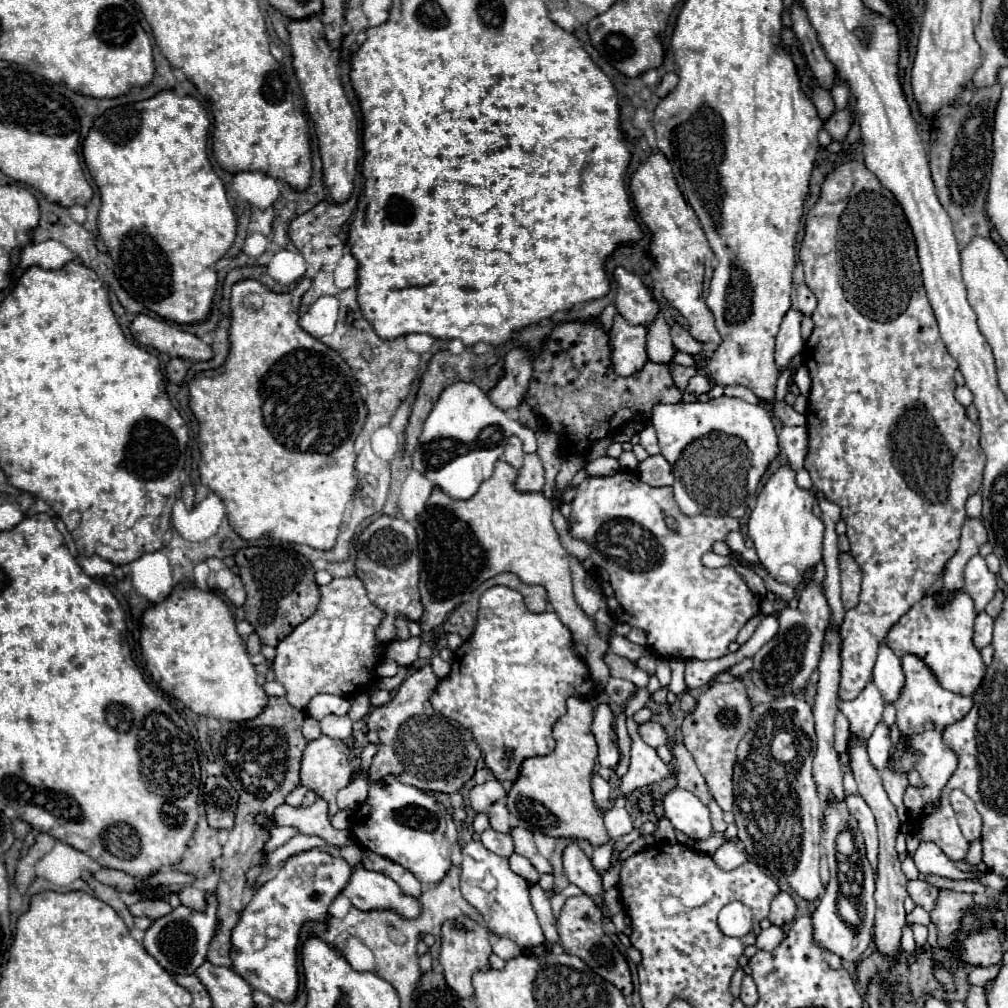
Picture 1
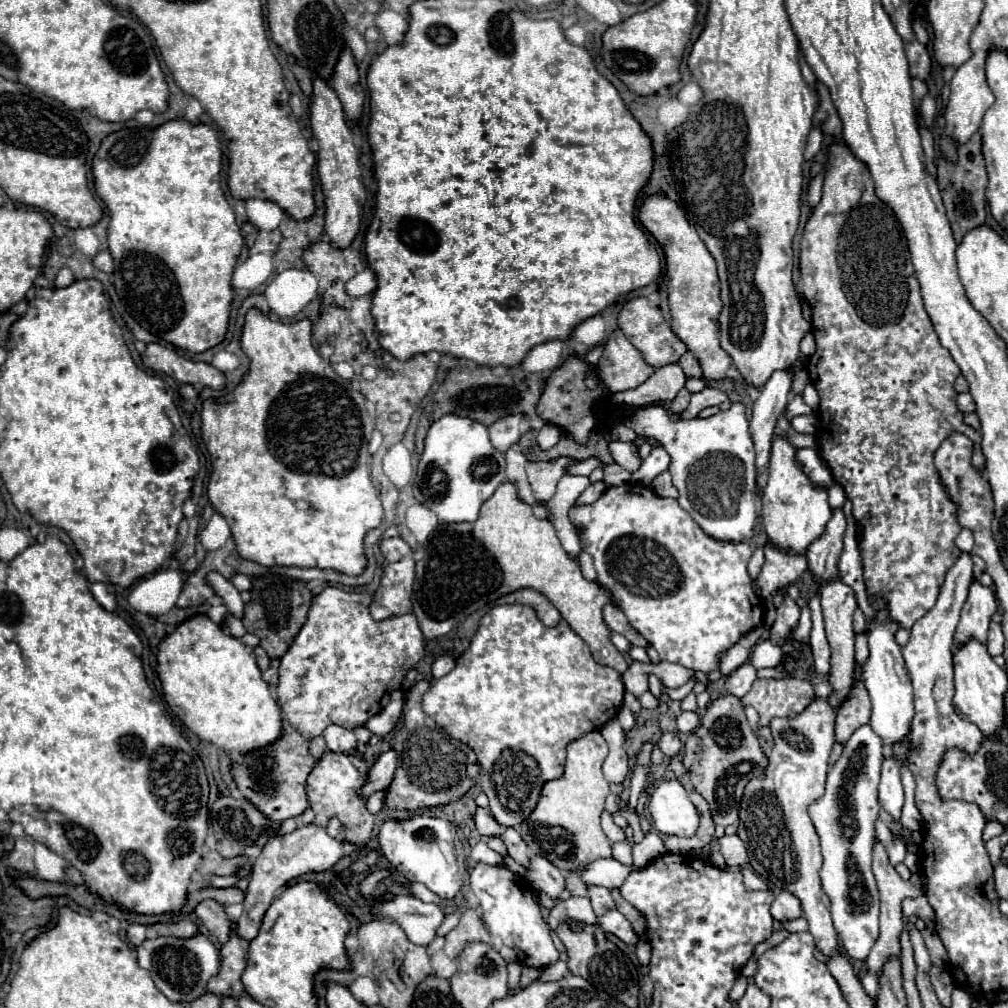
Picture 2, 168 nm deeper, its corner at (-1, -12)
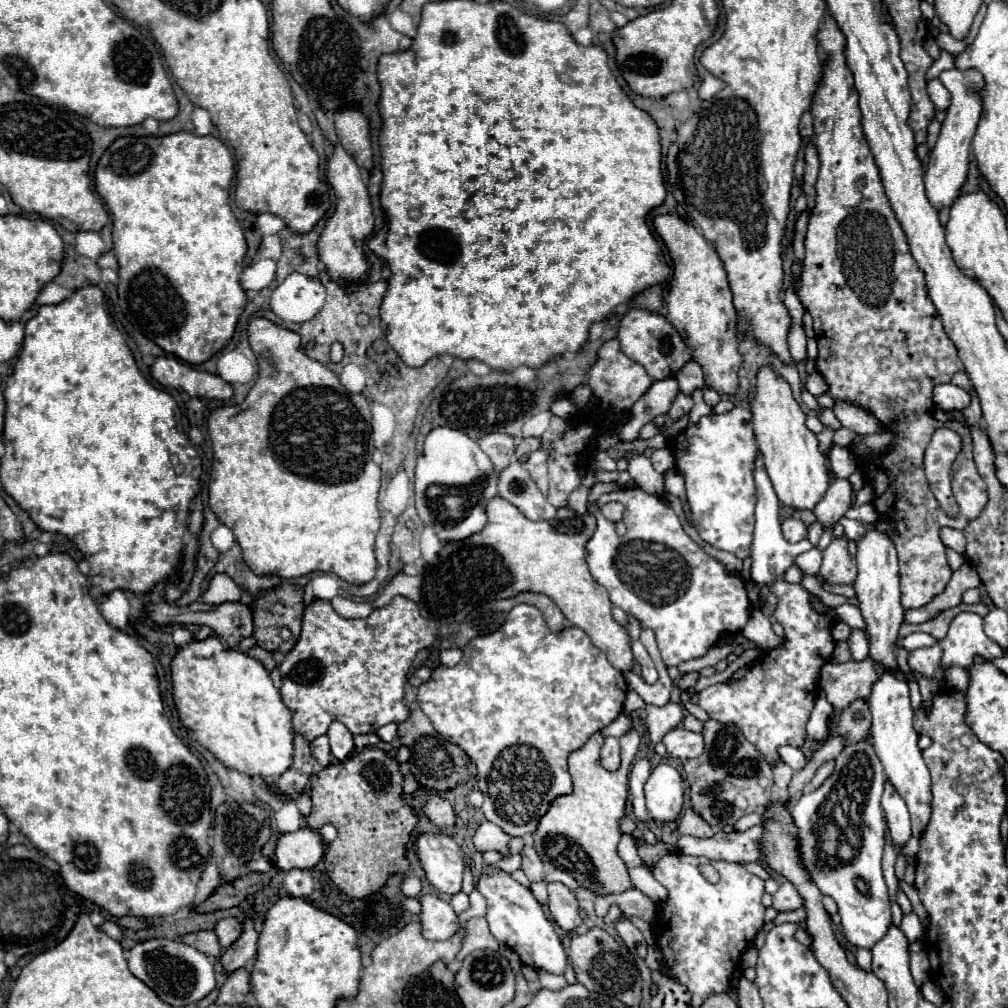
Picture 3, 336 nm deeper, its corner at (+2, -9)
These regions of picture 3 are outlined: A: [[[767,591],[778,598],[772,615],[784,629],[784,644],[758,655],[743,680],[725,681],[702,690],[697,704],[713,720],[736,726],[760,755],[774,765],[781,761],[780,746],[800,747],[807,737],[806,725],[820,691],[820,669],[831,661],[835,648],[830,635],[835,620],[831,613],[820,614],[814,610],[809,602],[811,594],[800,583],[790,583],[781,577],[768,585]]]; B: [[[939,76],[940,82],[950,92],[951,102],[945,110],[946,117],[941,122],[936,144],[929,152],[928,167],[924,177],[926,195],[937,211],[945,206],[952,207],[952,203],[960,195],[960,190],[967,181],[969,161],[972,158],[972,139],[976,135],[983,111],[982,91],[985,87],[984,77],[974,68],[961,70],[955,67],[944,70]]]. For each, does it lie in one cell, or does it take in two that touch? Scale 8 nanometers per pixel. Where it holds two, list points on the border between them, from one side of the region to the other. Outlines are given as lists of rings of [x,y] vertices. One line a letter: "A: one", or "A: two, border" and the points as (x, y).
A: one
B: one

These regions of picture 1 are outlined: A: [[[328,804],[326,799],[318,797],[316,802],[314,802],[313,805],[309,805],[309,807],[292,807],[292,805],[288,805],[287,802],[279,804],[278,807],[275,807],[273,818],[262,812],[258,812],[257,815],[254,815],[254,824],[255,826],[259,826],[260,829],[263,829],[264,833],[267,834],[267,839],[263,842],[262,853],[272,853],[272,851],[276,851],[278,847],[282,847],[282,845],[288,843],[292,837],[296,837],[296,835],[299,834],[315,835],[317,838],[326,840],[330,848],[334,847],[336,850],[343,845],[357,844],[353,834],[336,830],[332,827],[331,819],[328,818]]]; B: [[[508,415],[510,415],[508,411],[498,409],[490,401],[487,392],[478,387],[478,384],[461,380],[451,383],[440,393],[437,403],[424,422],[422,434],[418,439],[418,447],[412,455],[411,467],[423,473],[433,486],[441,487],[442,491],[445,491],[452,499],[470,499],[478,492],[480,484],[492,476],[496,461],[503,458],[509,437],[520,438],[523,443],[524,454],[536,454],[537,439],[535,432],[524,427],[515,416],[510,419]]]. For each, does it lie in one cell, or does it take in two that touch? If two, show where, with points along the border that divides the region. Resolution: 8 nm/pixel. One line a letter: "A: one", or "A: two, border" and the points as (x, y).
A: two, border (273, 818), (275, 822), (293, 826), (299, 833)
B: one

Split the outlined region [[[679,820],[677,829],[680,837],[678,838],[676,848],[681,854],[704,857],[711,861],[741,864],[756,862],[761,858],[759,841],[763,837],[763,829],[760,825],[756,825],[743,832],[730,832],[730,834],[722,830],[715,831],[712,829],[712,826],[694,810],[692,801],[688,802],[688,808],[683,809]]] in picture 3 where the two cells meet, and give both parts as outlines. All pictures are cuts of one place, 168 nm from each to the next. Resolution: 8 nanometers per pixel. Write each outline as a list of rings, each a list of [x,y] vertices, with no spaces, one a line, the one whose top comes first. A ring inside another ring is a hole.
[[[692,801],[688,802],[688,808],[683,809],[682,815],[677,823],[680,835],[690,835],[697,838],[711,838],[715,834],[712,826],[694,810]]]
[[[756,825],[752,828],[749,828],[746,831],[743,832],[730,832],[730,834],[724,832],[724,831],[715,831],[715,834],[711,836],[711,838],[697,838],[695,836],[690,836],[690,835],[680,835],[677,841],[677,850],[681,854],[686,854],[689,856],[694,856],[694,857],[704,857],[708,858],[708,860],[714,860],[714,861],[723,861],[723,862],[728,862],[728,863],[752,863],[759,861],[761,858],[761,852],[759,849],[759,841],[763,837],[763,829],[760,825]]]

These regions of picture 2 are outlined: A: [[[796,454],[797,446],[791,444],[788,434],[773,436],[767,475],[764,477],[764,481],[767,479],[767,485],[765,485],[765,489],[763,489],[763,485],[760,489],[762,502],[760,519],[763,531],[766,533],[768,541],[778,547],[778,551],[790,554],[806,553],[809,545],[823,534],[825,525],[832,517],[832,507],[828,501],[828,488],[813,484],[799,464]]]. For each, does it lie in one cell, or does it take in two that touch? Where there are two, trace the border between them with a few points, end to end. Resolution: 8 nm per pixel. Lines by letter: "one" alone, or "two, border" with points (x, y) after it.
A: one

